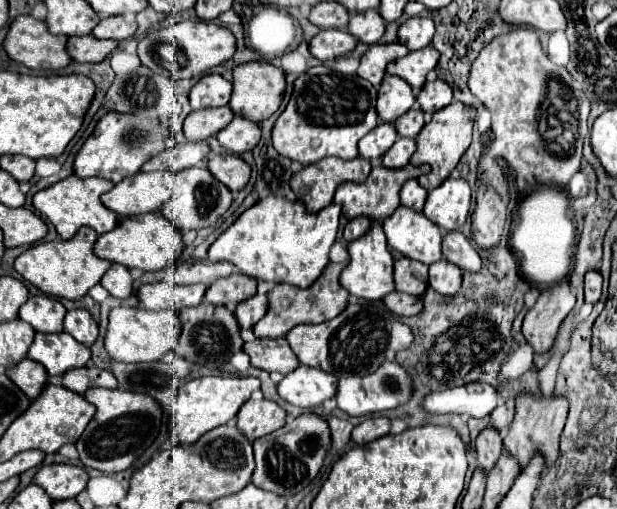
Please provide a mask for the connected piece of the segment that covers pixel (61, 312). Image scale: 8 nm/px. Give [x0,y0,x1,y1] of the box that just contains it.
[19,294,65,332]

